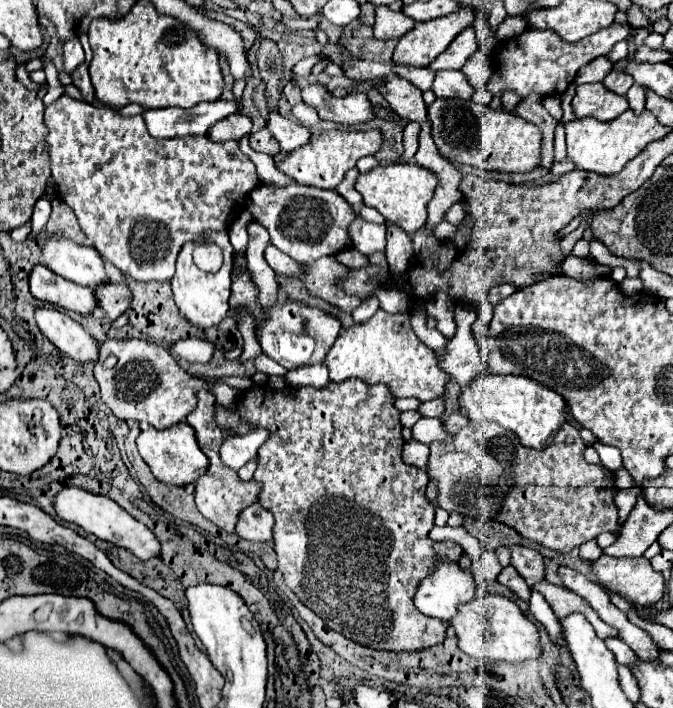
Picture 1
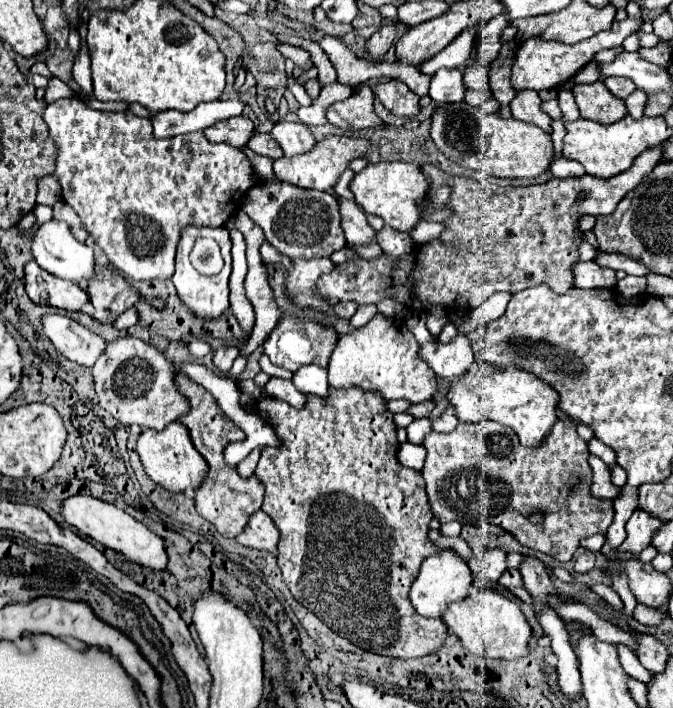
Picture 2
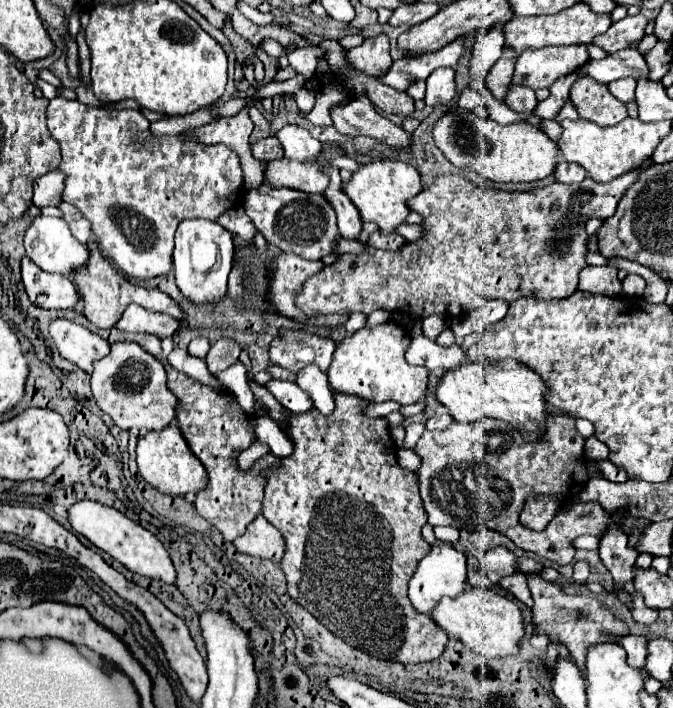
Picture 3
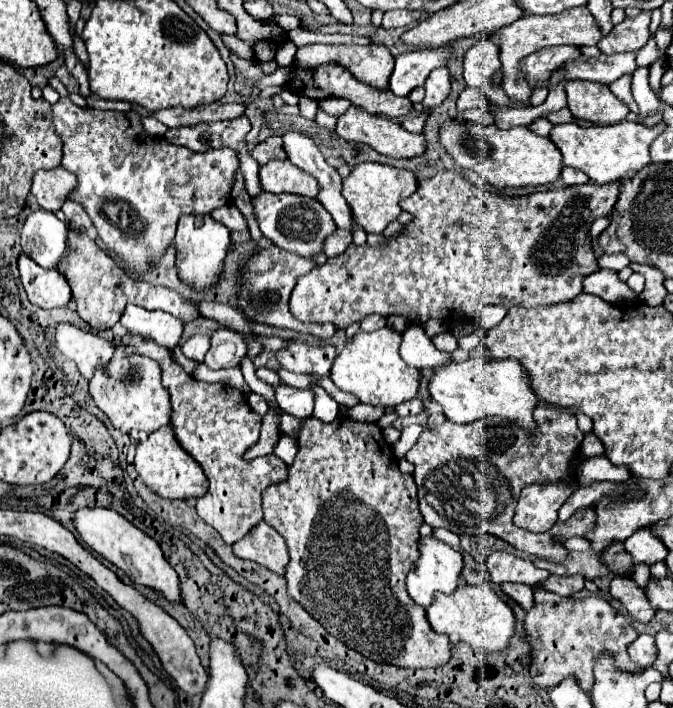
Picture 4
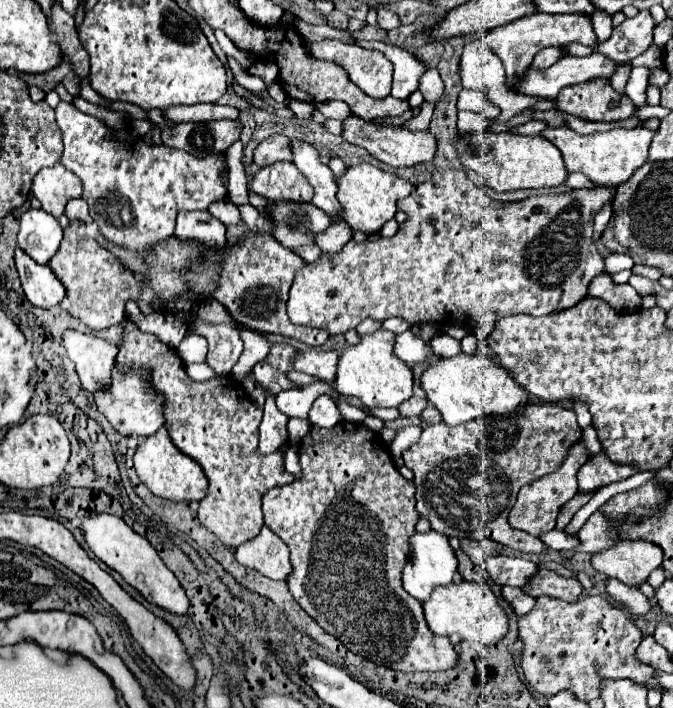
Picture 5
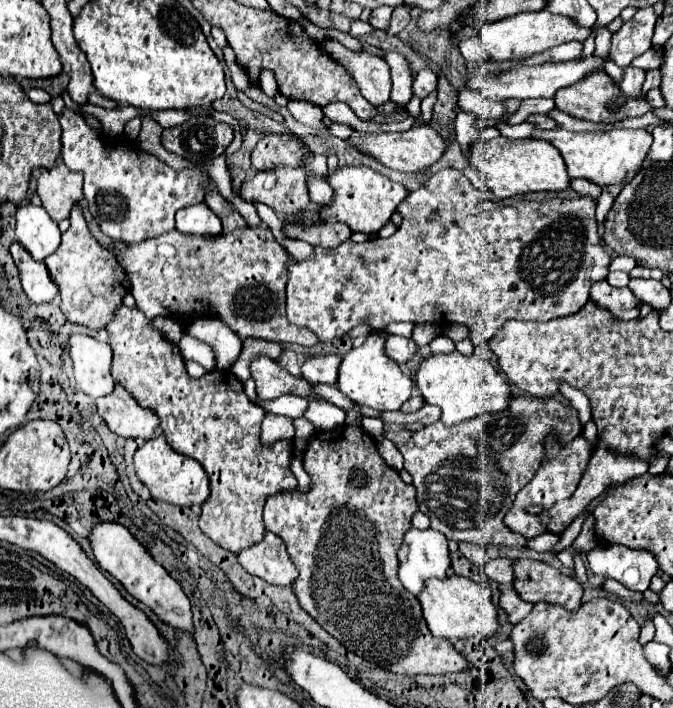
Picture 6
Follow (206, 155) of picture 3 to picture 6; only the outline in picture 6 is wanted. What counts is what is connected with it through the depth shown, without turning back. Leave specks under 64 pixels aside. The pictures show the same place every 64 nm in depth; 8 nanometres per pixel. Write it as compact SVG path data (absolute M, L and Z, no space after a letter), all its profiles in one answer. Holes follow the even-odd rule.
M72 110L62 112L62 158L70 170L84 172L84 196L100 230L126 244L136 244L164 232L174 230L174 214L178 208L204 202L202 180L208 174L190 168L176 172L156 156L140 152L134 144L106 148L98 130L92 130L84 118Z

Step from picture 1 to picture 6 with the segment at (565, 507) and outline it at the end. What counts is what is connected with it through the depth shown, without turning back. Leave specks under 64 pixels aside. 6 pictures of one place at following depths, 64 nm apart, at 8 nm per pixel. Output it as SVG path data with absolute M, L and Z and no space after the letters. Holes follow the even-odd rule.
M512 396L508 408L502 412L482 412L470 420L464 420L454 426L444 426L442 422L434 422L424 426L412 434L410 440L398 444L398 450L404 454L406 470L412 476L412 484L418 492L418 506L430 518L430 526L442 532L448 540L456 542L476 542L476 544L498 544L510 548L524 548L526 538L514 532L508 532L502 518L512 506L514 496L520 488L524 488L536 468L544 458L544 436L556 432L560 436L560 444L568 444L582 432L582 424L578 420L576 408L562 396L552 398L530 398L530 396Z

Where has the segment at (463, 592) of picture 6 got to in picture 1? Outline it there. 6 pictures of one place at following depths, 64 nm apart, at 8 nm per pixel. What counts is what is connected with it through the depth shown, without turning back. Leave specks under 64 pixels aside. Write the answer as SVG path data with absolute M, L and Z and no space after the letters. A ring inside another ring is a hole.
M488 592L480 598L474 598L468 604L458 606L458 614L450 620L450 626L456 630L460 650L474 658L522 662L522 660L538 658L542 654L536 626L522 614L516 602L500 594Z

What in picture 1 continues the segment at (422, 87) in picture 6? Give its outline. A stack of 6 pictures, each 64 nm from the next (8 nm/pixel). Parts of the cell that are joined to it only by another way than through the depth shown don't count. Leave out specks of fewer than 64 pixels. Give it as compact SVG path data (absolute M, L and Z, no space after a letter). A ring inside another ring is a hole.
M440 70L440 72L436 72L432 92L436 94L436 98L470 100L474 94L474 88L460 70Z

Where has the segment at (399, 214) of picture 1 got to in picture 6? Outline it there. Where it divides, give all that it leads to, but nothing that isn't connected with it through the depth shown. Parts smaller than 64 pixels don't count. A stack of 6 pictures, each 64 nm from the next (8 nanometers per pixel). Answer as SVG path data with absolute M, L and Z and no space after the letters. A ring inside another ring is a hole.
M346 166L346 168L336 168L332 174L328 174L328 184L332 186L332 202L326 204L324 208L318 210L320 220L338 220L348 224L352 232L364 232L364 234L376 234L394 214L396 206L404 200L408 190L398 184L388 180L386 176L374 172L372 168L366 166Z

